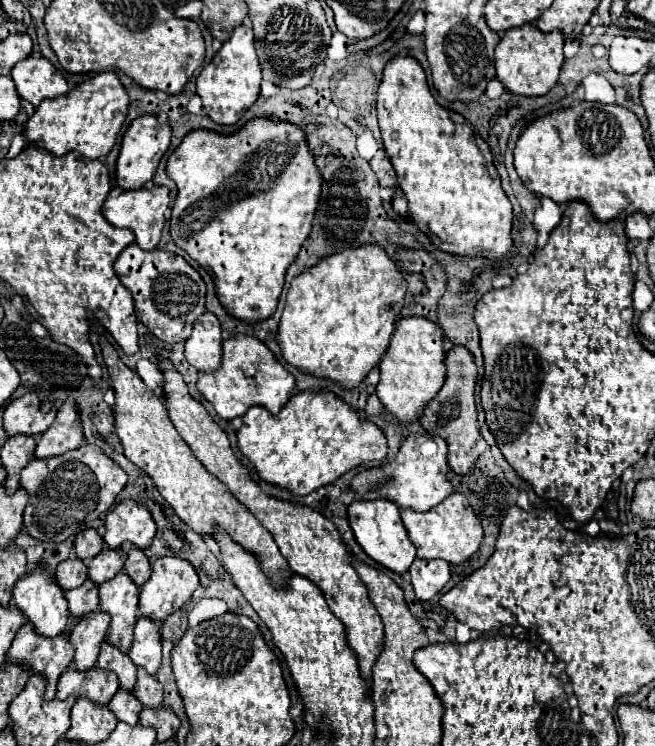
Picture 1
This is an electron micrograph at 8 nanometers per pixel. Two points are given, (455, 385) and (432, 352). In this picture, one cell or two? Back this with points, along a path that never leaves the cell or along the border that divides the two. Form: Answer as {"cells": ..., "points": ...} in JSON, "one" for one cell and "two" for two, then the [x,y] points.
{"cells":"two","points":[[420,422],[424,409],[444,386],[446,380],[444,359],[446,354]]}

